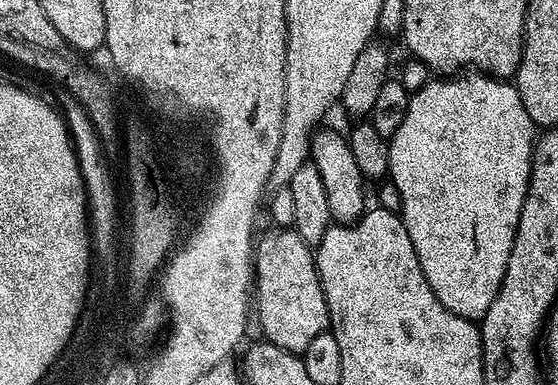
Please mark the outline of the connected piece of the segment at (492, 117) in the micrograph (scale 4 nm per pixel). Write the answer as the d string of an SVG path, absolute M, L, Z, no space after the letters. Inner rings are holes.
M458 74L453 78L432 78L419 92L411 95L408 114L404 114L400 130L396 130L396 134L389 137L388 143L390 145L388 180L398 191L400 215L408 230L408 238L412 238L412 246L416 250L416 258L420 262L420 270L424 270L428 286L432 286L434 292L438 288L490 288L490 280L502 280L498 277L498 256L502 256L502 248L506 248L509 256L512 254L518 229L518 215L522 212L526 191L530 185L530 165L534 158L536 143L536 125L528 118L524 102L520 102L517 87L513 83L496 80L485 74Z

